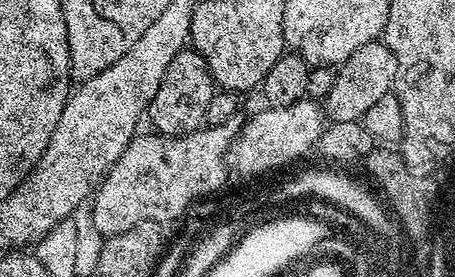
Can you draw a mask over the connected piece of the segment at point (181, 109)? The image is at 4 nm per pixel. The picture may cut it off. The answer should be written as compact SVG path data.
M193 48L181 50L172 56L172 64L168 64L168 72L164 72L164 80L160 80L160 88L156 88L156 96L148 107L148 122L155 131L167 136L190 134L205 123L208 104L212 104L212 96L216 93L216 83L210 74L204 56Z

